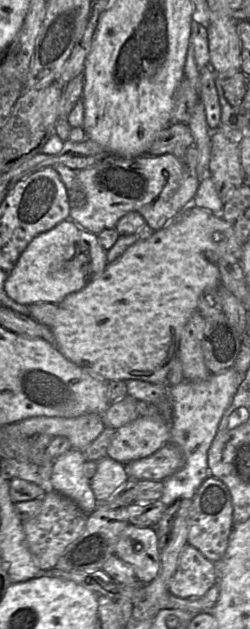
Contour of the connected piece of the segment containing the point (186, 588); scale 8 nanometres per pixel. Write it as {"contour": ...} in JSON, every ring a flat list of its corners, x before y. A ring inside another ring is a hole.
{"contour":[[189,543,181,550,169,592,183,599,200,599,217,582,217,565]]}

